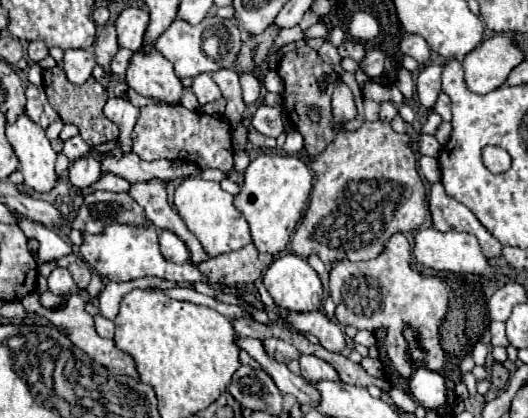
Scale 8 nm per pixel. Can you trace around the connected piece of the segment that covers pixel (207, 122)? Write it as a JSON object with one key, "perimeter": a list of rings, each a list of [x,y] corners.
{"perimeter":[[[148,105],[140,109],[140,119],[132,131],[132,141],[132,151],[138,153],[144,161],[190,161],[200,169],[220,169],[228,173],[228,179],[234,183],[242,181],[242,173],[234,171],[230,123],[214,115],[190,111],[184,105]]]}

